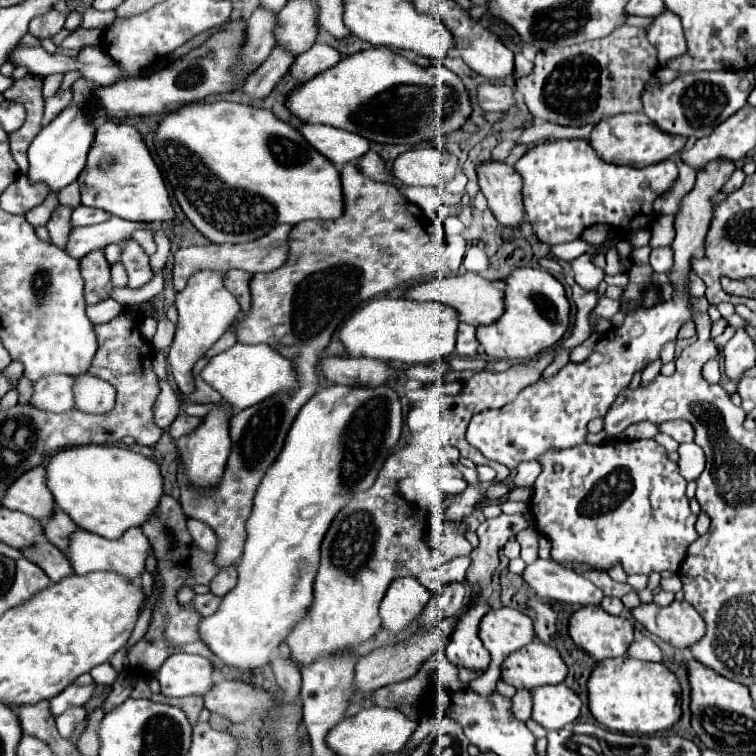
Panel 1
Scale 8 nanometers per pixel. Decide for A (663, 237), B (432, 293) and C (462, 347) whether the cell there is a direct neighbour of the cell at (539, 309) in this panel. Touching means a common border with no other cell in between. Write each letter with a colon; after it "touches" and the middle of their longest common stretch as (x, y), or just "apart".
A: apart
B: touches (499, 315)
C: touches (476, 338)

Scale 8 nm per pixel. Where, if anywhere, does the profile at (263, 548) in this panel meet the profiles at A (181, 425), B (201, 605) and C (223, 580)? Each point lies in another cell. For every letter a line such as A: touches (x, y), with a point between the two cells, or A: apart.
A: apart
B: touches (214, 612)
C: touches (235, 585)

